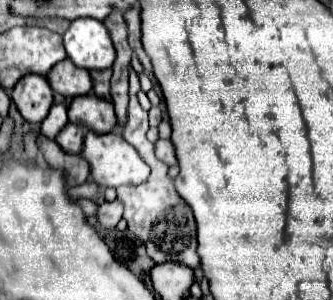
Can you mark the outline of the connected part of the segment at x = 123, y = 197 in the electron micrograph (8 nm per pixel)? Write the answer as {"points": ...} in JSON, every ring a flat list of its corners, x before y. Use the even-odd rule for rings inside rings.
{"points":[[129,67,129,113,127,113,127,125,123,127,123,137,137,149,137,153,151,167,151,175,143,185,119,187,117,199,125,205,123,215,125,215,125,221,129,223,129,231,135,233,145,243,147,253,155,263,177,261,195,269,199,267,199,255,197,255,197,229,195,229,193,211,179,197,179,193,175,193,175,183,167,175,169,165,165,165,155,157,155,143,147,139,147,131,149,131,147,113,141,109,137,101,137,93,139,93,139,79,135,69]]}

